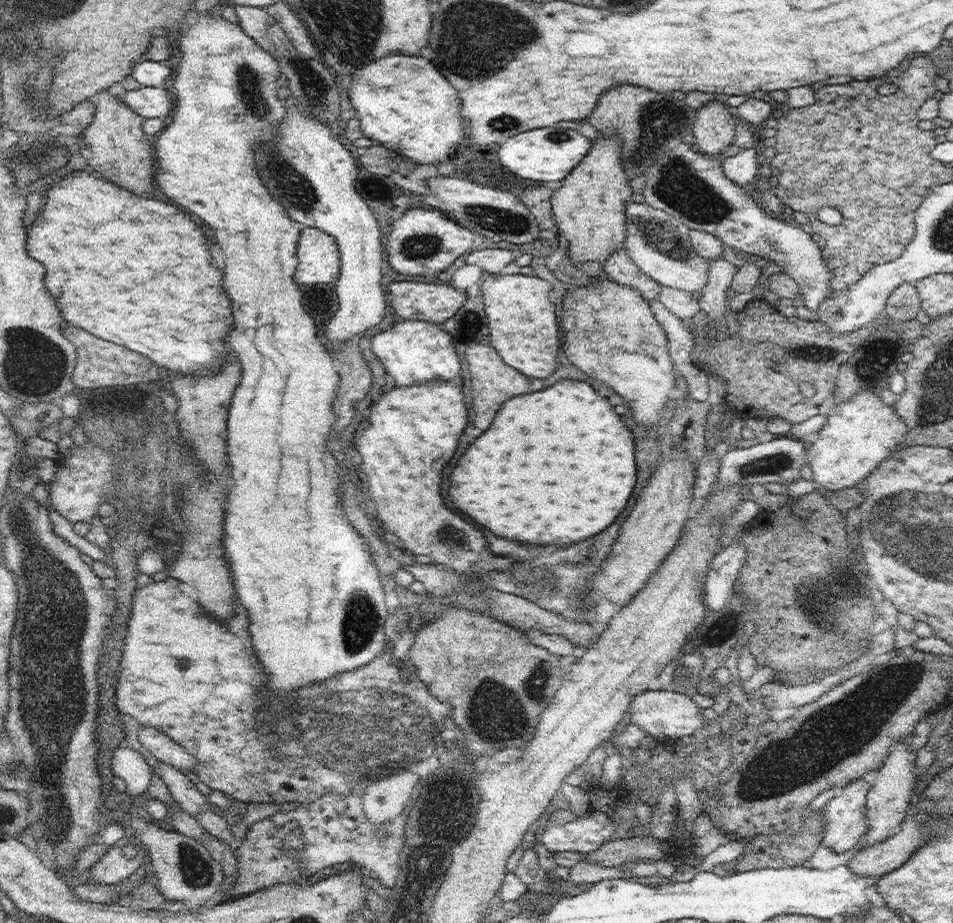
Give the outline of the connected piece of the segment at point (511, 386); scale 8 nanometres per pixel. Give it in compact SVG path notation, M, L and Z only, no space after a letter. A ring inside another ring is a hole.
M476 344L476 346L472 346L472 348L466 350L465 358L468 360L468 368L472 377L474 420L472 420L472 424L466 428L466 432L464 432L464 436L462 436L458 448L456 448L456 454L454 454L454 458L450 460L448 468L444 470L442 478L450 476L450 472L452 472L450 468L454 468L454 464L458 464L458 460L462 458L462 454L466 452L466 448L470 448L470 444L490 428L490 424L492 424L492 420L494 420L494 414L500 410L500 406L502 406L508 398L518 396L518 394L524 394L524 392L530 390L528 378L526 378L522 372L518 372L518 370L510 368L508 364L504 364L502 358L498 356L498 352L496 352L492 346Z

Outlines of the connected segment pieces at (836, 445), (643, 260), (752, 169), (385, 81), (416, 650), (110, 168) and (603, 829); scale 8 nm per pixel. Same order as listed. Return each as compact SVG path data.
M863 390L852 396L850 400L841 402L838 410L827 418L826 424L818 431L818 438L807 447L807 462L811 466L814 474L812 482L820 483L829 492L829 496L839 490L856 486L862 482L877 466L888 458L893 452L898 451L897 446L906 442L908 427L896 414L893 406L887 406L881 399L880 395L874 394L869 390Z
M627 203L626 240L624 248L636 267L658 282L661 287L669 287L690 293L702 292L708 284L710 264L694 250L689 232L684 223L663 210L651 207L648 203Z
M752 148L740 149L736 156L722 159L725 175L740 186L754 183L759 174L756 150Z
M390 54L358 68L348 81L349 100L360 114L363 136L406 156L408 161L429 166L444 162L464 136L456 87L426 58Z
M452 604L437 608L434 621L423 624L414 638L407 661L428 685L430 694L453 706L451 721L464 731L461 735L462 748L467 756L480 759L507 748L524 750L534 740L540 712L552 702L555 692L566 678L566 670L559 665L560 656L556 657L546 648L530 642L523 631L488 612Z
M114 89L97 92L92 99L95 103L92 122L79 136L83 146L80 152L88 168L129 191L152 194L156 187L156 157L154 146L146 138L143 129L146 118L135 113L117 97Z
M593 811L591 814L582 816L579 820L564 826L552 824L546 830L540 830L537 838L550 852L574 851L585 856L593 850L598 850L605 842L615 838L614 828L612 820L606 814Z

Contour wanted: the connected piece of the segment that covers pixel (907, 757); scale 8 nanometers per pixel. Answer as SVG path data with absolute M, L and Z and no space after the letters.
M909 739L896 741L896 744L890 748L890 756L884 760L883 766L872 774L876 782L870 787L866 799L866 813L864 814L866 814L866 820L869 821L869 830L864 847L882 842L891 836L904 822L906 811L912 806L912 790L921 769L916 766L917 754L910 750L909 744Z

